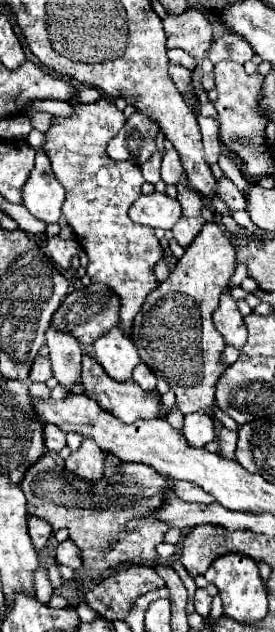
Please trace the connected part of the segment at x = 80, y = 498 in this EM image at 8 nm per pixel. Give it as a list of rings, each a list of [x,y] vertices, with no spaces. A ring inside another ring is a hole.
[[[48,451],[30,467],[30,471],[26,471],[22,491],[28,499],[28,515],[48,521],[56,531],[68,529],[70,539],[82,551],[86,579],[96,581],[106,569],[114,569],[124,563],[148,567],[158,563],[156,545],[164,541],[168,527],[154,519],[154,513],[166,499],[166,479],[154,467],[144,463],[120,463],[116,475],[88,481],[70,473],[58,453]],[[114,507],[126,509],[122,513],[114,513]],[[132,519],[142,519],[142,523],[128,531],[128,523]]]

